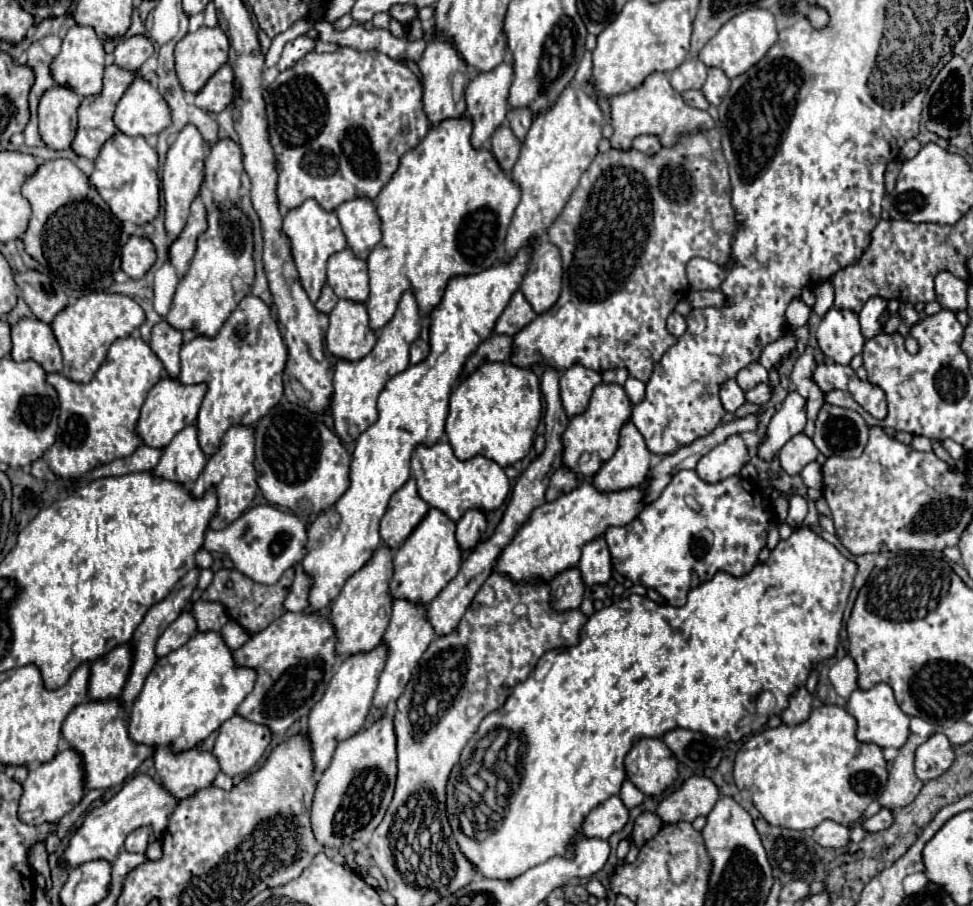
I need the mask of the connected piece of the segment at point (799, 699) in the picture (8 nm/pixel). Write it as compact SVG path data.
M798 688L790 696L788 708L780 712L780 718L786 726L796 726L796 724L808 720L810 712L812 712L812 694L806 688Z

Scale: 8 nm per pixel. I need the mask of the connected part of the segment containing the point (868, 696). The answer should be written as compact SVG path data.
M876 684L868 690L860 690L856 688L856 692L852 692L852 696L848 698L848 704L846 704L846 710L856 718L858 722L858 732L856 732L856 738L860 742L870 742L870 744L878 744L880 748L888 748L888 746L894 746L894 748L902 748L904 742L908 740L910 736L910 716L904 714L900 710L900 706L896 704L894 700L894 692L888 684Z

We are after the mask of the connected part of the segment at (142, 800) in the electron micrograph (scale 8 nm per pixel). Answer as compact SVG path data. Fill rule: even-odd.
M136 774L122 786L122 790L112 800L94 808L84 818L84 824L74 832L68 848L62 854L62 862L68 866L80 866L96 858L106 858L112 862L122 850L126 836L140 826L150 826L156 838L160 838L176 806L178 806L176 796L172 796L158 780L154 780L148 774Z

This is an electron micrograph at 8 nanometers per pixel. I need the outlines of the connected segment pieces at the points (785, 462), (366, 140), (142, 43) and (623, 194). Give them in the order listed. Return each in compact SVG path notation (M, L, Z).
M804 432L792 436L784 448L780 450L778 458L780 458L780 464L782 468L788 472L788 474L798 474L806 464L814 462L816 456L818 456L818 448L814 446L812 438L808 438Z
M346 46L338 48L332 54L310 52L302 60L298 60L296 66L280 72L278 78L274 80L274 84L268 86L268 90L266 90L266 110L268 110L270 142L272 142L272 148L276 152L276 166L278 166L278 202L286 210L292 210L292 208L300 206L308 198L316 198L320 202L320 206L326 208L326 210L336 210L342 202L358 198L358 196L376 198L380 188L384 188L384 184L388 184L388 180L396 172L400 156L404 152L416 148L416 144L420 144L420 140L428 134L428 128L430 128L428 116L426 116L424 106L422 106L422 86L418 84L418 78L410 72L410 68L406 68L404 64L388 58L382 52L376 52L376 50L358 52L358 50L346 48Z
M136 34L122 40L114 50L114 62L128 70L138 70L154 54L154 44L148 36Z
M712 128L708 132L688 132L688 136L684 136L684 140L680 140L680 144L676 144L676 148L662 148L662 152L658 152L654 156L642 154L636 148L630 148L626 152L614 150L614 152L598 154L594 158L594 162L588 166L588 170L582 174L580 184L576 186L576 190L568 198L568 204L564 206L564 210L558 214L558 218L546 230L546 238L552 244L556 244L562 252L562 264L564 264L562 294L550 310L538 314L536 320L532 320L532 324L524 326L514 336L514 350L512 350L510 362L516 364L516 366L524 366L524 368L540 362L542 366L550 364L558 370L568 370L572 364L582 364L582 366L592 368L596 372L606 372L606 370L612 370L612 368L626 368L632 378L648 382L650 376L652 376L654 364L660 360L660 356L672 344L676 344L676 338L666 330L666 318L676 308L676 304L688 294L686 264L696 256L702 256L702 258L706 258L706 260L710 260L718 266L728 266L730 260L732 260L732 240L734 240L734 232L740 228L740 224L736 220L736 210L732 208L730 198L732 198L732 188L730 188L728 164L724 160L722 144L720 144L720 132L716 128Z

